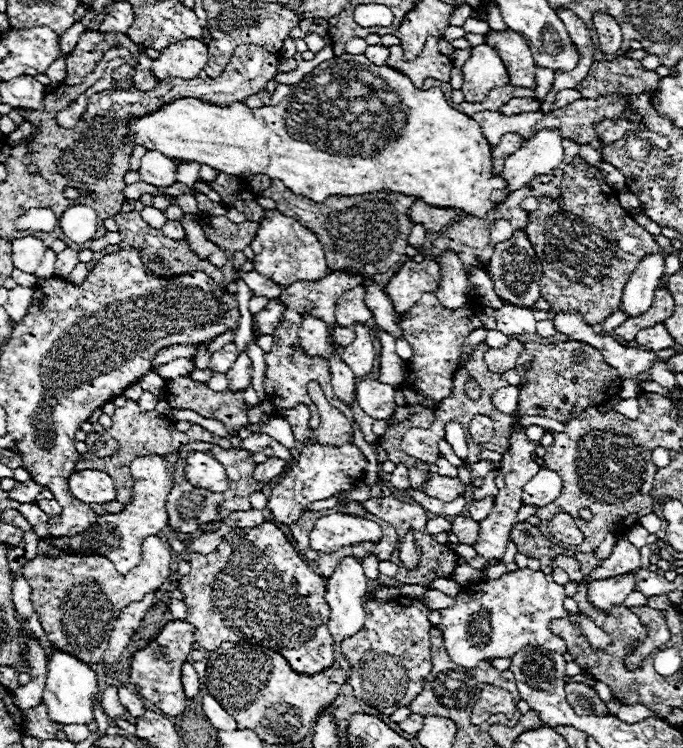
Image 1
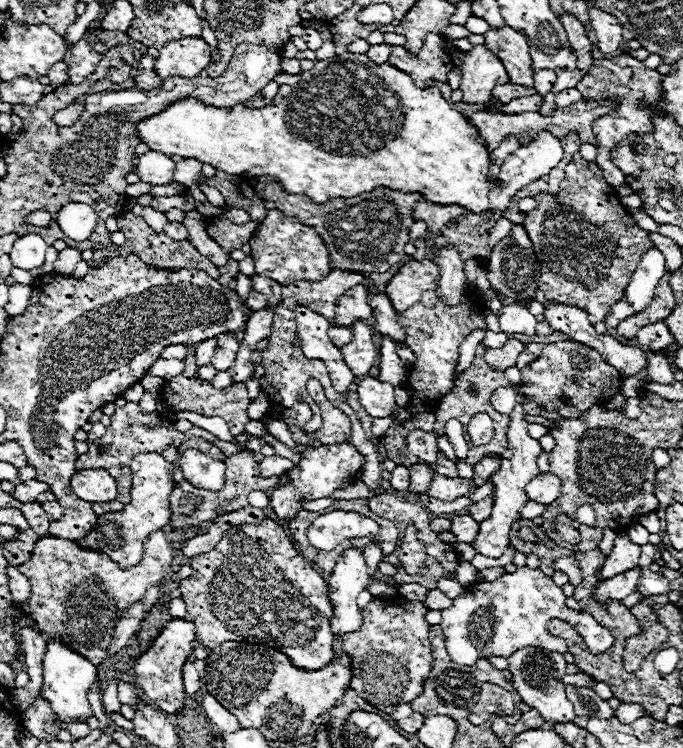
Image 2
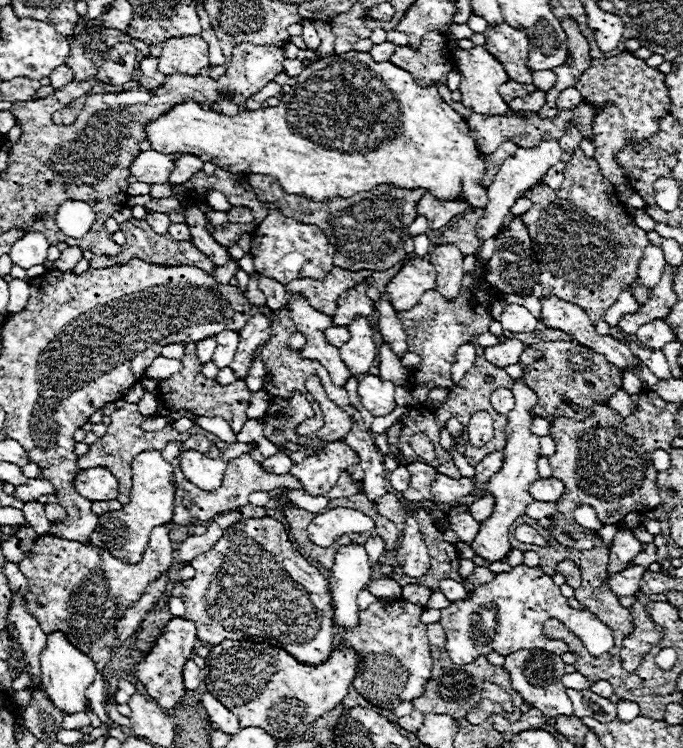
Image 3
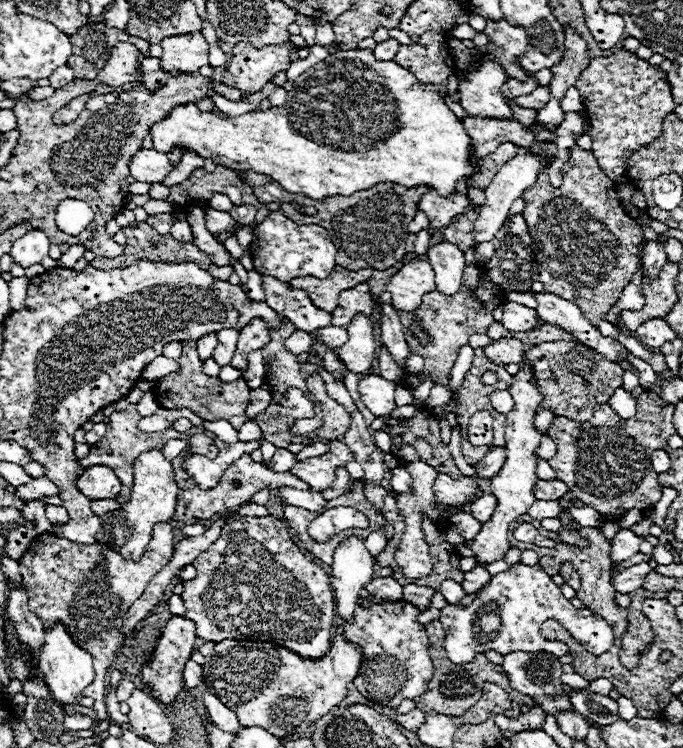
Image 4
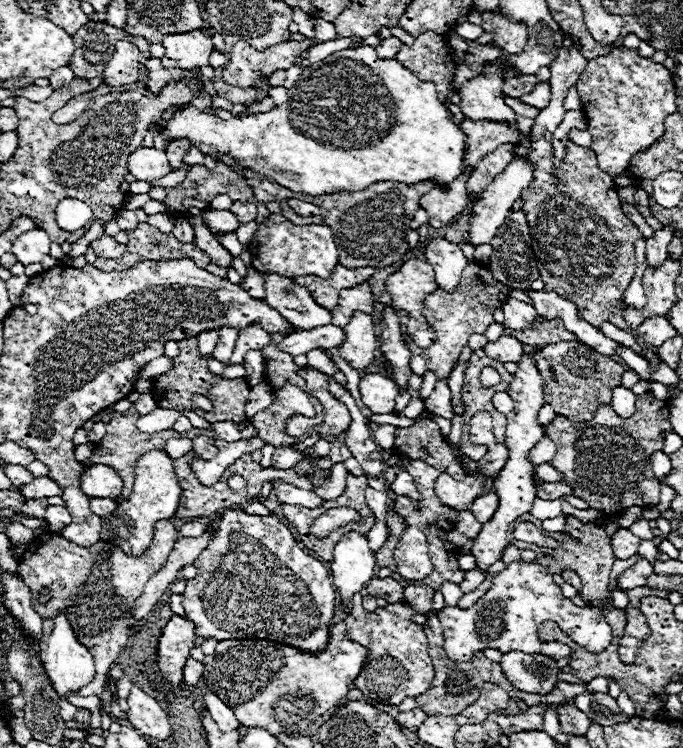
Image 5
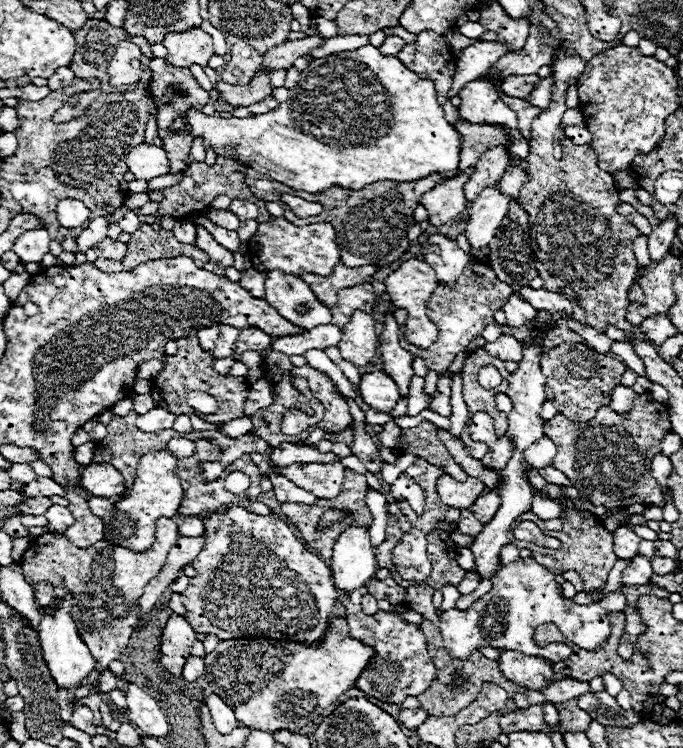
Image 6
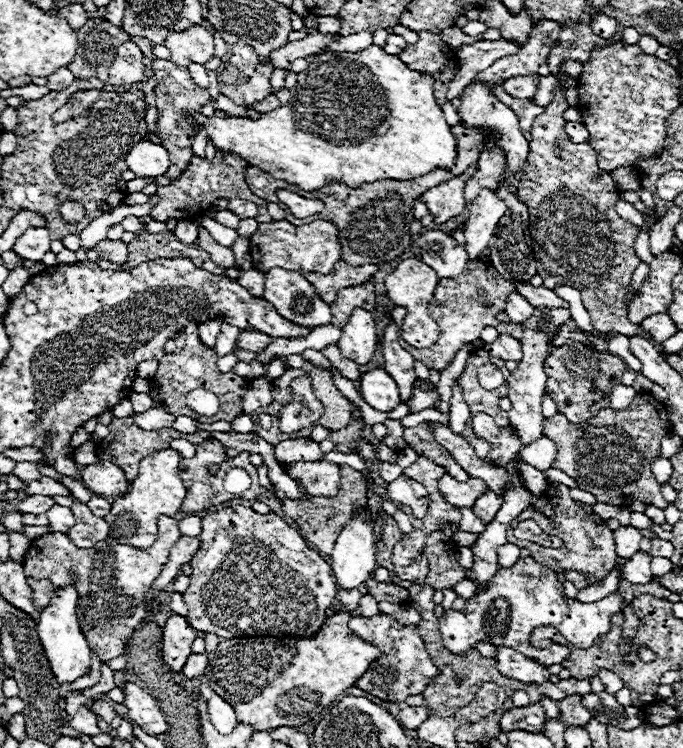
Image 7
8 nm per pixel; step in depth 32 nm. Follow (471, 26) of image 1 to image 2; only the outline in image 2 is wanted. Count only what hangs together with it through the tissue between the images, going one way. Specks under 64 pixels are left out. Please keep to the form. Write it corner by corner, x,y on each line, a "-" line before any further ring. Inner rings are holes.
474,15
468,18
465,27
473,34
484,34
490,29
489,24
484,19

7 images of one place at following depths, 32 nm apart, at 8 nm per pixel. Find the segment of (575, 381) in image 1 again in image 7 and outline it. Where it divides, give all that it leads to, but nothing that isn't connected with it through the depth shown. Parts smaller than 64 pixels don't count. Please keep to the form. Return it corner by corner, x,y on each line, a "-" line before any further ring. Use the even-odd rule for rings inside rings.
572,342
552,350
544,360
544,372
548,376
546,392
556,402
558,412
562,412
572,424
582,424
598,414
598,410
610,406
610,392
620,384
626,364
608,352
594,352
592,346

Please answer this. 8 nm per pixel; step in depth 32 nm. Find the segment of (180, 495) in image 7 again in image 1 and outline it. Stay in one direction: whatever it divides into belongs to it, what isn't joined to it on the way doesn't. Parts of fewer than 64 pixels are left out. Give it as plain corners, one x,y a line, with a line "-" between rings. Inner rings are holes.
152,454
152,456
136,458
130,464
130,468
132,468
132,476
134,476
132,502
118,514
98,516
98,520
94,522
94,528
90,528
90,532
82,532
82,536
50,538
52,540
52,548
48,552
50,558
60,556
62,550
74,550
78,554
98,554
98,556
106,556
110,562
114,562
114,566
122,574
126,574
130,568
134,568
140,562
144,540
152,534
158,534
162,528
168,526
166,498
172,490
174,464

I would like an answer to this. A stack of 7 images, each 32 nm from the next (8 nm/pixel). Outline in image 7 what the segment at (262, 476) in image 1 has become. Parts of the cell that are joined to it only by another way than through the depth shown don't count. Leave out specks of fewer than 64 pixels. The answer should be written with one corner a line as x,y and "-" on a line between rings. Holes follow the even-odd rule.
298,438
298,440
280,442
274,448
274,458
278,460
280,466
284,466
284,464
294,464
294,462
322,460
324,454
322,454
318,442
312,442
308,438

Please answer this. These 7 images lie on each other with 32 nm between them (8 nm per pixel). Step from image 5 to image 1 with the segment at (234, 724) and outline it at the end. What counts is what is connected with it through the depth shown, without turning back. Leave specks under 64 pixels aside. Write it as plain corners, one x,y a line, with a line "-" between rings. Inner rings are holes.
206,694
204,696
204,702
202,702
202,710
204,710
204,716
206,720
216,728
216,730
224,730
224,732
234,732
236,726
236,720
210,696

